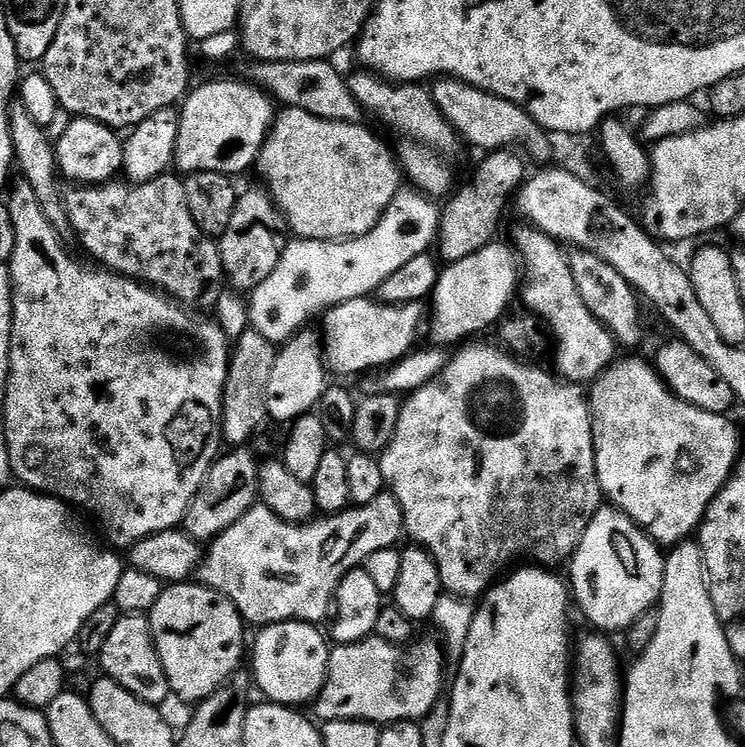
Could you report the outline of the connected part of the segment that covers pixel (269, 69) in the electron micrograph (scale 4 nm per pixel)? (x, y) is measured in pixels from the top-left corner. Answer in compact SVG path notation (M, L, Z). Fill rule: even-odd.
M311 60L310 62L256 62L251 65L247 79L263 90L273 101L279 102L284 108L297 108L311 116L317 116L323 120L334 122L346 122L347 124L358 124L362 120L362 109L357 100L352 97L345 77L340 77L338 69L328 60Z

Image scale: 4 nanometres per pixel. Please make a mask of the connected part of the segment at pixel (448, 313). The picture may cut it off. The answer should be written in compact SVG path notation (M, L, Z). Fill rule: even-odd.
M493 242L470 254L470 258L447 265L437 275L436 289L430 297L430 323L426 328L427 335L428 332L432 335L431 343L435 347L448 350L451 344L463 345L479 337L476 335L486 331L491 324L499 325L505 319L504 311L518 290L518 258L509 245L508 248Z

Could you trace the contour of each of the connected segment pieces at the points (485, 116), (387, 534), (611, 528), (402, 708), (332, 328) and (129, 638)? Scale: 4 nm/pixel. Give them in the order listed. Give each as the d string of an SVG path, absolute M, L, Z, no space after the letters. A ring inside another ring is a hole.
M440 78L432 86L432 92L430 91L432 103L452 128L465 141L468 139L474 147L484 148L485 153L519 150L529 161L537 160L537 165L544 166L549 163L547 160L552 156L553 137L526 109L519 108L509 100L503 100L501 96L483 92L481 88L463 84L461 80Z
M388 490L381 492L374 502L349 506L342 512L334 512L307 523L286 523L268 508L254 506L242 518L238 518L234 526L207 545L200 561L198 580L204 587L225 596L249 625L267 626L287 620L320 622L327 617L332 596L344 575L361 567L370 554L396 548L400 536L402 540L404 535L404 512Z
M611 506L597 508L570 561L575 607L580 607L581 614L596 627L593 629L604 634L623 633L659 601L664 557L656 542L624 512Z
M369 638L360 640L357 644L333 647L328 657L328 676L324 679L324 688L314 701L316 712L321 716L319 719L324 722L364 720L367 724L377 726L397 724L403 720L423 721L437 707L436 702L440 698L444 684L445 653L439 647L436 649L428 640L418 640L400 647L388 640Z
M376 298L335 304L322 316L322 348L326 353L327 371L336 376L356 376L371 368L387 369L404 359L417 347L420 332L422 336L422 325L426 320L425 309L424 312L422 309L420 304L382 304Z
M121 615L120 620L110 630L110 638L106 638L106 646L102 646L98 657L100 672L109 676L114 682L118 682L134 698L138 698L147 704L164 706L170 700L170 689L166 670L162 666L162 658L154 646L154 638L150 630L150 622L147 615L130 616Z

